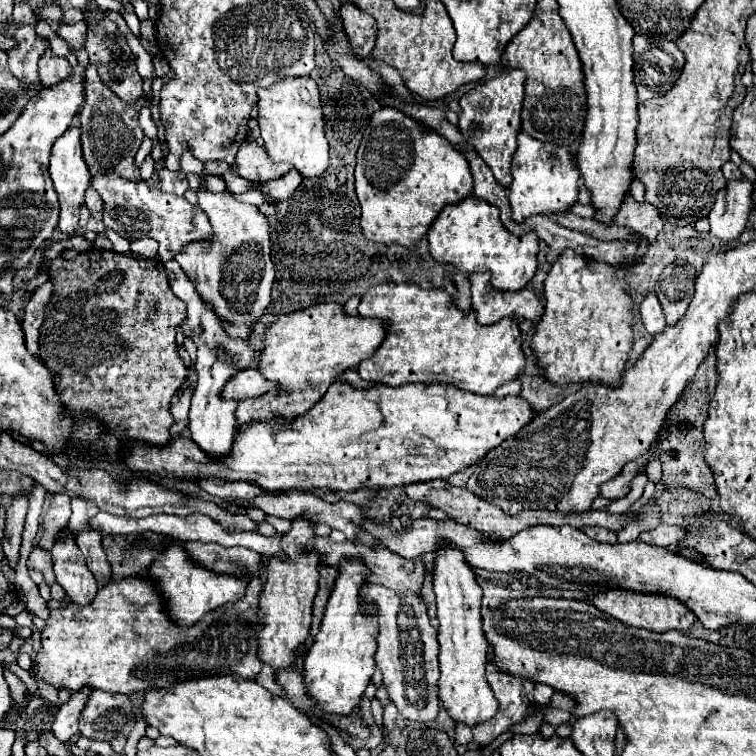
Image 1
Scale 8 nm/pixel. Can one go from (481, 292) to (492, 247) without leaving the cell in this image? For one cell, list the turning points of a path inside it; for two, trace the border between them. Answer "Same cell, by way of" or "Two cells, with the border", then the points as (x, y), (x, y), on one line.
Two cells, with the border (468, 278), (475, 273), (489, 273), (490, 286), (494, 290), (499, 290), (500, 292), (517, 292), (518, 290), (523, 290), (524, 288), (530, 286)

